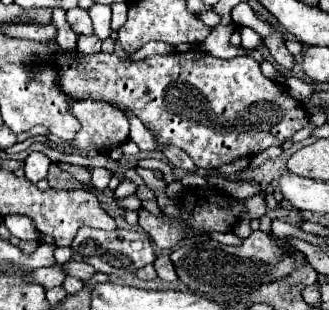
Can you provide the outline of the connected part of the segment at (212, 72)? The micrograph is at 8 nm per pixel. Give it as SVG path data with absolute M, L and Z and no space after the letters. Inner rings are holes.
M58 48L54 52L54 62L58 70L58 88L66 96L74 100L104 100L122 112L134 114L152 132L158 146L178 146L194 160L198 168L206 170L232 164L238 158L252 158L270 146L282 146L284 140L292 138L310 122L304 106L286 92L286 86L268 80L260 72L260 64L248 56L220 60L200 50L188 50L152 56L134 64L128 58L120 58L116 54L82 54Z

